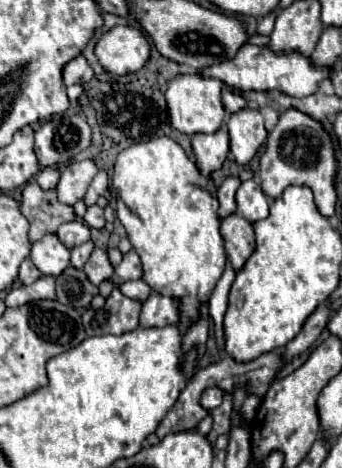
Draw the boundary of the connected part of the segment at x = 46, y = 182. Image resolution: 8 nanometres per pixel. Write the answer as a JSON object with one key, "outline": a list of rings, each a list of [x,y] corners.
{"outline":[[[49,165],[49,169],[39,169],[37,173],[37,183],[43,187],[43,189],[53,189],[59,181],[59,171],[61,171],[63,165]]]}

